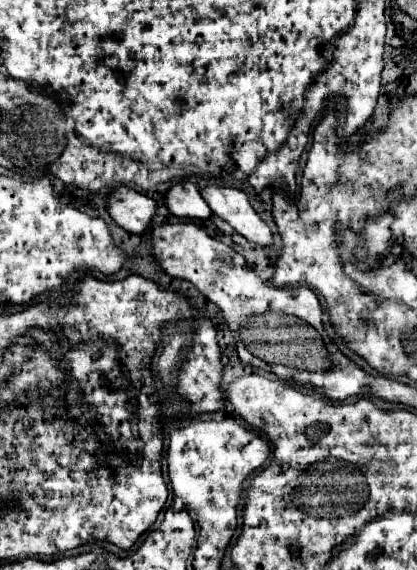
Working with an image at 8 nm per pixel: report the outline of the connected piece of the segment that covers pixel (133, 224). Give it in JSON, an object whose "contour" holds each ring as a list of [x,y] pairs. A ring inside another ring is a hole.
{"contour":[[[119,186],[111,192],[107,210],[111,218],[131,234],[143,234],[149,230],[153,216],[157,214],[157,202],[133,188]]]}

